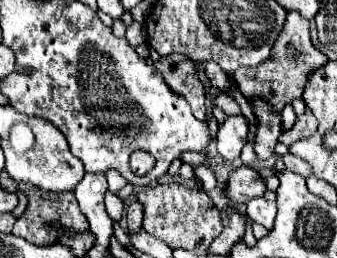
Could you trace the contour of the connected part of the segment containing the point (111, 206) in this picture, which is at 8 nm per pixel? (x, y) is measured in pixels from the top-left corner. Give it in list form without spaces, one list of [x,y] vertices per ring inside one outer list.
[[[106,192],[106,212],[114,222],[118,222],[122,218],[122,212],[124,212],[122,200],[112,192]]]

